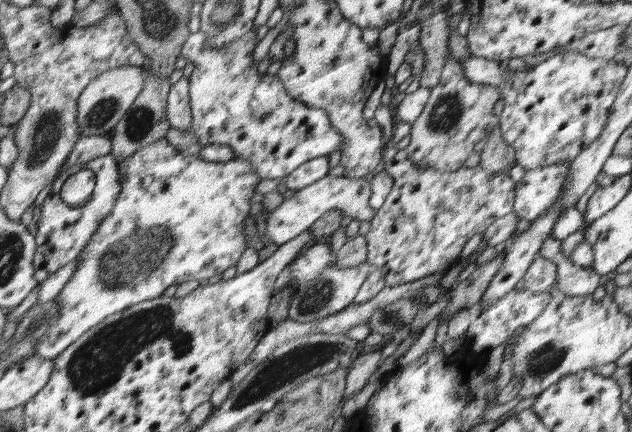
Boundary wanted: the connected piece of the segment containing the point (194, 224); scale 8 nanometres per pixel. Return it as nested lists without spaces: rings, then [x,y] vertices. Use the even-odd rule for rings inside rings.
[[[163,138],[141,148],[125,162],[120,162],[120,167],[123,181],[121,197],[113,213],[97,228],[96,235],[93,235],[79,258],[82,261],[73,279],[58,296],[61,316],[39,344],[37,355],[44,359],[59,358],[87,331],[111,315],[160,299],[173,285],[181,286],[193,280],[203,284],[215,275],[223,274],[237,264],[245,251],[243,223],[249,215],[249,201],[255,195],[255,185],[261,181],[261,176],[249,160],[234,157],[227,162],[209,163],[193,157],[193,161],[187,161],[185,153],[177,151],[175,145]]]

